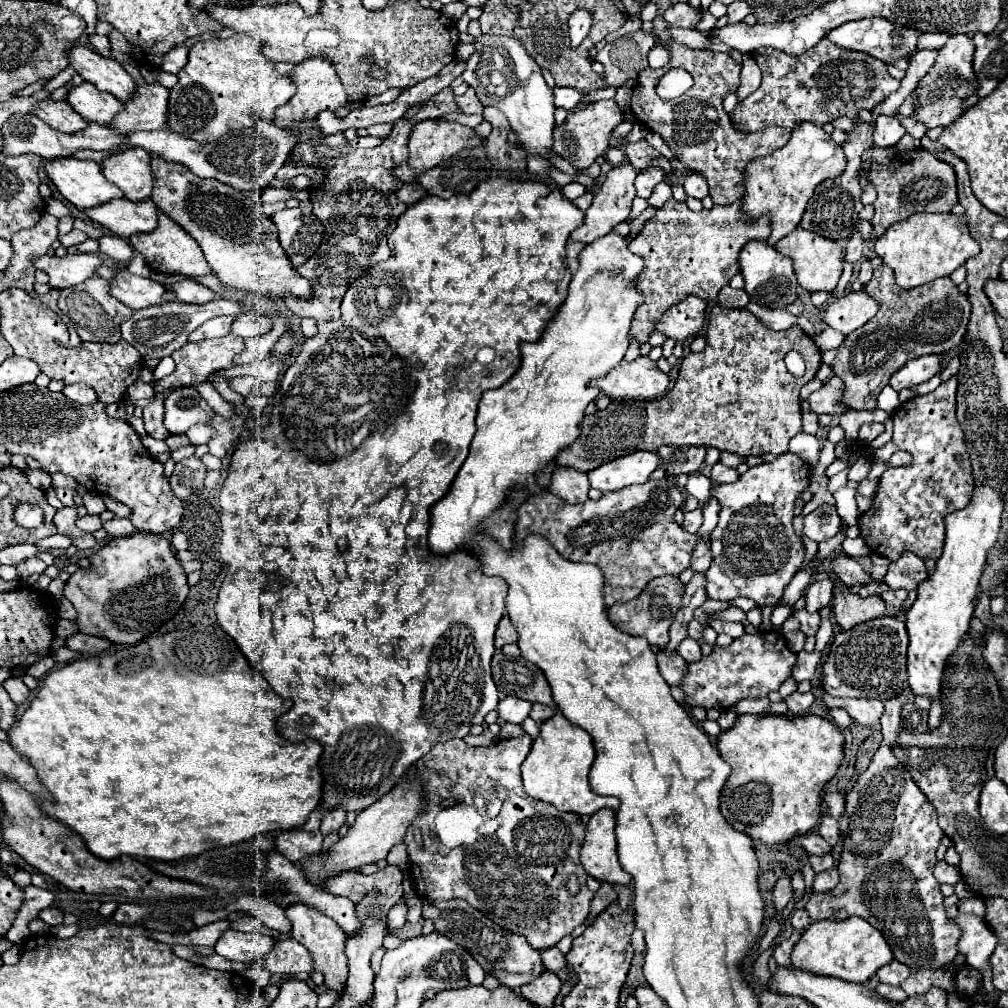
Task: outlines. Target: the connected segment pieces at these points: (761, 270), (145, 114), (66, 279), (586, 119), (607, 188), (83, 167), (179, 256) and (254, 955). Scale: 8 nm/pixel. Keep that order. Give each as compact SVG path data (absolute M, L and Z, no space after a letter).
M751 241L739 253L739 267L745 279L745 293L751 301L767 307L767 309L785 309L797 299L797 277L793 265L787 257L781 257L777 249L767 245L765 241Z
M127 63L125 69L135 79L135 93L123 103L123 111L113 117L109 129L131 133L131 131L153 131L167 125L167 97L169 91L163 85L149 85L139 73L137 65Z
M41 255L33 257L33 267L49 275L49 285L57 289L67 289L83 283L83 279L95 275L95 269L101 267L101 257L99 255Z
M613 99L607 101L593 101L585 109L579 109L575 113L569 113L565 123L555 127L555 153L567 159L573 167L585 169L591 163L595 163L597 157L605 155L609 149L609 135L611 131L623 121L623 111L617 107Z
M623 163L623 165L613 167L607 173L607 179L605 179L603 187L595 193L591 207L585 211L585 223L579 229L573 231L571 239L583 241L583 243L591 243L597 237L607 235L617 223L625 221L629 217L629 213L631 213L631 203L635 199L635 177L637 175L639 175L639 171L633 165L629 165L629 163Z
M59 157L45 163L45 173L57 191L79 211L123 197L123 191L103 177L95 161Z
M163 211L157 213L159 215L159 223L157 229L153 233L135 233L131 235L131 247L141 253L149 267L157 273L179 273L179 275L209 275L211 269L199 249L199 245L195 243L195 239L189 237L189 233L185 229L181 229L173 219L169 219Z
M227 929L221 933L219 941L215 943L215 951L231 961L241 961L251 965L251 961L261 959L267 955L267 949L275 945L275 939L261 937L253 933L239 933L233 929Z

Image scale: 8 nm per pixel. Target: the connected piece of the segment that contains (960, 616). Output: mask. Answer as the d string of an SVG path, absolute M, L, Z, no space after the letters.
M975 485L969 505L945 517L943 555L937 559L933 575L925 583L919 583L917 601L905 615L905 625L909 631L907 681L915 695L927 695L933 701L939 701L943 665L949 653L957 649L961 637L967 635L969 621L975 609L973 597L979 589L979 579L985 569L987 551L997 543L1001 511L1001 493L987 485Z

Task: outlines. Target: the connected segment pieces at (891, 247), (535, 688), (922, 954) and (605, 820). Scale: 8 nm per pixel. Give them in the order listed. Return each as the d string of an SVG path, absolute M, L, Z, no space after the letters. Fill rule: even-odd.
M953 213L915 215L907 221L891 225L891 229L887 229L887 233L875 241L875 253L887 267L893 269L895 283L901 289L913 289L939 277L947 277L957 267L965 265L967 259L979 253L979 245L969 235L963 219L965 217L957 217Z
M495 651L491 667L493 681L501 693L557 709L555 701L551 699L547 677L537 665L529 663L525 657L507 657L501 651Z
M901 695L885 701L879 723L883 743L873 755L867 771L845 791L845 811L839 817L843 835L843 853L839 861L841 881L833 891L811 893L805 909L813 921L845 921L853 915L863 917L883 933L895 959L903 965L913 971L943 969L957 957L957 943L963 931L947 917L939 881L933 877L933 867L937 863L935 851L945 835L937 825L937 811L911 779L907 767L897 763L889 745L897 737L901 709ZM891 899L897 905L897 921L883 917Z
M601 809L591 815L585 831L585 843L581 849L581 863L587 875L597 881L629 885L631 875L625 873L617 859L615 841L615 811Z

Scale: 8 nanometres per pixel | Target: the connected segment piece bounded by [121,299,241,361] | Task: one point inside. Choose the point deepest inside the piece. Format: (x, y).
(155, 332)

